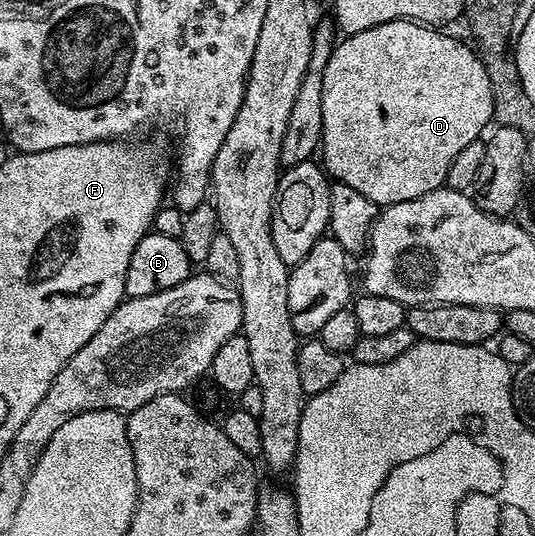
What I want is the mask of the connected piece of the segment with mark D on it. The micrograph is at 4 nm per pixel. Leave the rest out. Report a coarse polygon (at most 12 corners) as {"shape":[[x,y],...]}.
{"shape":[[393,20],[324,66],[320,164],[379,206],[494,120],[470,44]]}

